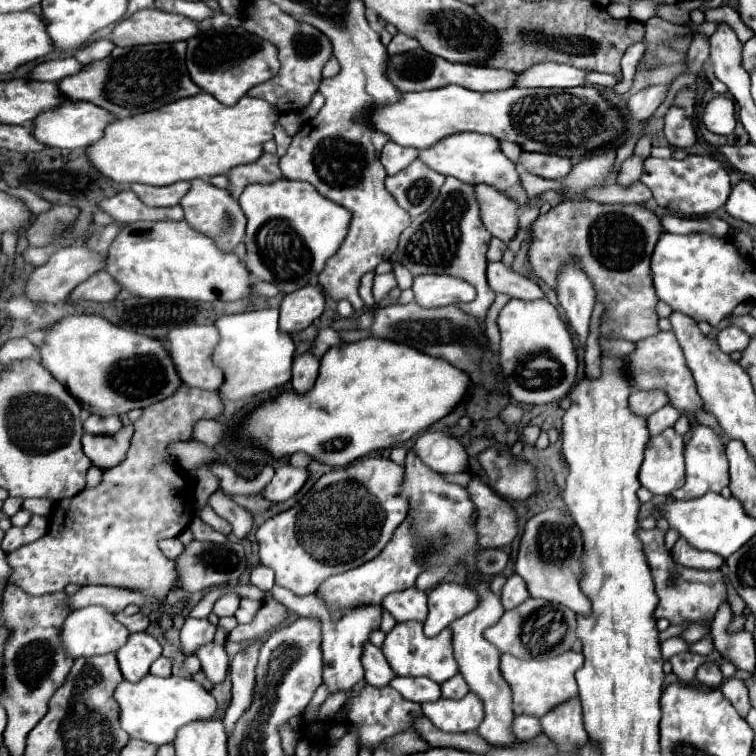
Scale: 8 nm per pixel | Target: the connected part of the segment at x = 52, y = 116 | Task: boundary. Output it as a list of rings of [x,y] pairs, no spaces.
[[[64,100],[64,104],[60,104],[60,108],[52,108],[48,112],[42,112],[34,122],[32,122],[32,136],[36,136],[36,140],[40,140],[44,146],[52,146],[52,148],[86,148],[92,142],[100,140],[104,134],[104,128],[114,120],[114,116],[110,112],[104,112],[102,108],[96,108],[90,102],[72,102],[72,100]]]

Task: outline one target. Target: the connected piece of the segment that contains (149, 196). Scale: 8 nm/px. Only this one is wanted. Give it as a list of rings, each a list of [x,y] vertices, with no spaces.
[[[176,182],[170,186],[148,186],[148,184],[132,184],[130,190],[148,204],[148,206],[174,206],[188,192],[188,182]]]

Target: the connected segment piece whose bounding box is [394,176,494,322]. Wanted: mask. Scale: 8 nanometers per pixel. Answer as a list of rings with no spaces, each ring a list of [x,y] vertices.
[[[452,176],[446,178],[440,188],[440,196],[432,208],[414,218],[412,224],[400,236],[396,260],[408,268],[414,276],[418,274],[448,274],[470,282],[476,288],[474,302],[458,304],[464,312],[476,316],[480,322],[486,318],[488,306],[494,302],[494,292],[486,282],[486,250],[490,242],[490,232],[480,224],[480,204],[476,204],[476,190],[472,184],[464,184]]]

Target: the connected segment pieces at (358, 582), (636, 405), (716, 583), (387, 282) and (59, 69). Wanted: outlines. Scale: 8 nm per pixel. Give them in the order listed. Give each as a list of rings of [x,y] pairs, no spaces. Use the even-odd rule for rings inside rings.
[[[408,514],[408,518],[394,530],[392,540],[386,544],[386,548],[376,558],[372,558],[370,562],[366,562],[358,568],[352,568],[348,572],[342,572],[342,574],[336,574],[336,576],[328,578],[318,588],[318,594],[330,606],[332,618],[338,618],[342,608],[358,606],[358,604],[380,604],[386,594],[406,590],[406,588],[414,586],[416,576],[424,568],[420,564],[416,564],[416,544],[414,544],[412,532],[410,532],[410,524],[412,524],[412,516]]]
[[[634,390],[630,396],[630,410],[634,414],[640,414],[644,418],[648,418],[652,412],[656,412],[658,408],[668,404],[668,396],[666,392],[642,392],[642,390]]]
[[[636,530],[636,536],[642,542],[642,550],[646,554],[652,580],[656,586],[656,596],[658,596],[658,606],[654,610],[654,618],[666,618],[670,624],[680,624],[680,622],[702,622],[706,618],[712,618],[714,612],[718,610],[720,602],[726,600],[726,580],[720,570],[694,570],[694,568],[684,568],[676,564],[670,556],[670,552],[664,548],[664,532],[660,530]]]
[[[392,272],[376,275],[374,278],[372,289],[372,294],[376,304],[379,304],[396,286],[397,281]]]
[[[72,56],[68,58],[54,58],[54,60],[46,60],[36,64],[28,78],[30,80],[40,80],[40,82],[60,82],[64,76],[70,76],[74,72],[78,72],[82,68],[80,62],[72,60]]]

